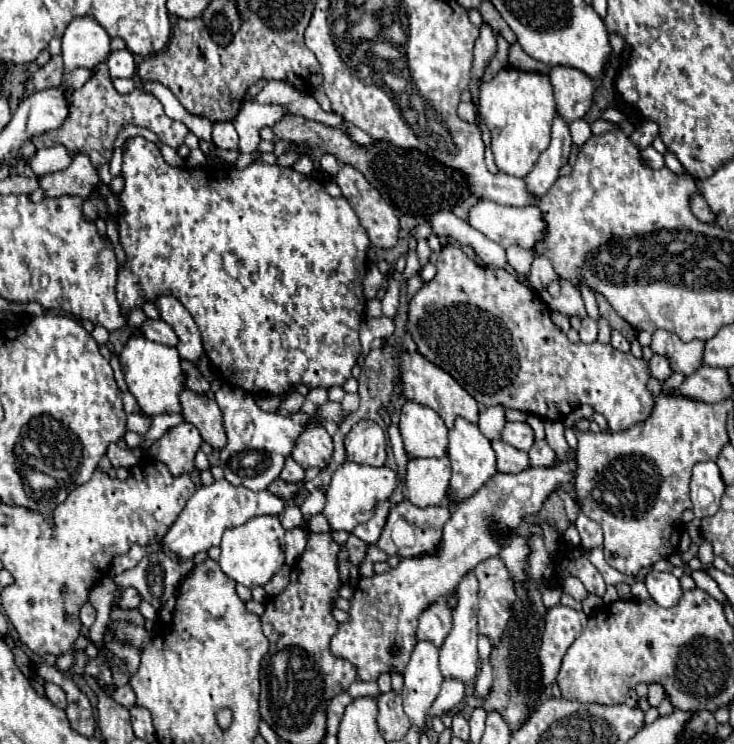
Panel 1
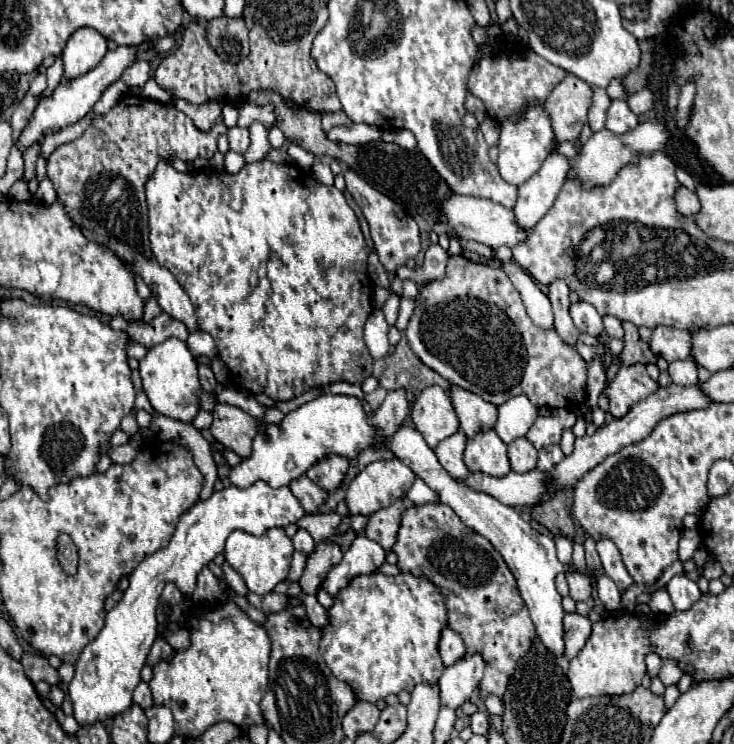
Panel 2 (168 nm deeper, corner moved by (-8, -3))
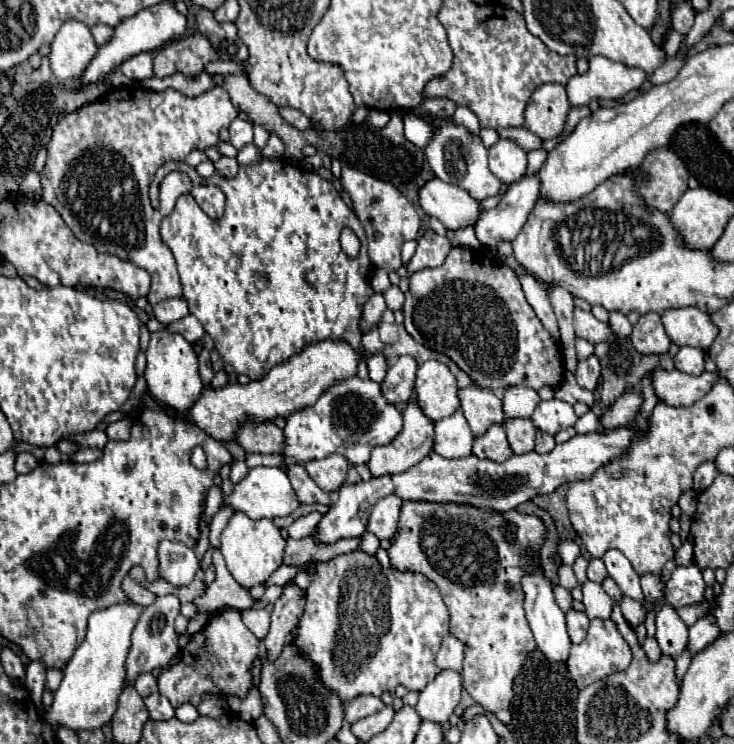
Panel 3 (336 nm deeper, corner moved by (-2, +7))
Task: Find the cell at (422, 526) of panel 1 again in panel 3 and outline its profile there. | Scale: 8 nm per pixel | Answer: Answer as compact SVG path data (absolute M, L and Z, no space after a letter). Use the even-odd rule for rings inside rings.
M403 502L399 530L387 550L393 568L421 572L437 584L451 614L451 634L465 644L463 688L477 704L493 714L509 708L513 678L519 674L525 656L535 650L535 638L523 612L519 580L531 572L531 558L525 558L523 552L529 546L539 552L543 540L543 522L537 516L515 510L503 518L475 506L455 506L455 502ZM505 520L517 526L515 544L501 530Z

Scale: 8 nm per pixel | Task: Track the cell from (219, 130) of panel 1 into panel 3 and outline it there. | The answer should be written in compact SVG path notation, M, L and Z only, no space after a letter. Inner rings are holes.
M235 118L229 126L229 136L231 136L231 144L239 150L253 142L253 126L241 118Z

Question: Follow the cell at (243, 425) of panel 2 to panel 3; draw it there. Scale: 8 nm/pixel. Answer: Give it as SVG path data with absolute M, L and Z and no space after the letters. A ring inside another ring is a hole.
M245 422L235 434L235 442L245 452L275 454L283 448L283 432L273 422Z

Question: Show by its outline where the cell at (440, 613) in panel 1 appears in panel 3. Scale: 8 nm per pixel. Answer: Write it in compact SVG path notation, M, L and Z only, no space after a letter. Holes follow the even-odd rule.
M447 634L437 654L437 666L461 670L461 664L463 664L463 642L459 642L453 634Z

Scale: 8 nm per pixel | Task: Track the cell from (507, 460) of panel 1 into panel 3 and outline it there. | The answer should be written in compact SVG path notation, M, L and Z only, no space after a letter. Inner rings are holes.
M515 418L503 424L505 432L507 432L507 440L509 446L513 450L513 454L525 454L533 450L533 442L535 442L535 426L531 424L531 420L523 420L523 418Z

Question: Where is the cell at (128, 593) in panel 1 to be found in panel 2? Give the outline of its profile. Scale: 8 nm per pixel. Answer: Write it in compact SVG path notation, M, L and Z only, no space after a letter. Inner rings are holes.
M257 480L253 486L243 490L229 486L221 492L213 492L209 500L197 502L189 512L185 512L171 542L153 556L145 558L133 570L125 596L107 612L105 626L97 638L83 648L79 662L75 664L75 676L69 684L75 720L81 726L91 726L95 722L115 718L133 704L133 690L141 682L141 668L145 666L149 648L157 638L155 610L167 582L173 582L183 594L193 594L197 574L223 552L225 540L233 530L261 536L269 528L285 528L287 524L295 524L303 514L305 510L291 494L289 486L271 488L263 480Z

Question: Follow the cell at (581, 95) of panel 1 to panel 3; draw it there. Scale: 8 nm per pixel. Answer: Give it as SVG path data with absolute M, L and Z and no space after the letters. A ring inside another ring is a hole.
M553 82L543 84L533 92L525 108L525 128L537 134L541 140L557 138L565 128L569 110L567 88Z

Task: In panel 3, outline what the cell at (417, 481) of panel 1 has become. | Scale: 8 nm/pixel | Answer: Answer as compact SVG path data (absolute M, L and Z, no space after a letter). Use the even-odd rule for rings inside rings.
M461 410L439 420L435 424L435 446L433 450L443 458L463 458L471 454L473 432Z

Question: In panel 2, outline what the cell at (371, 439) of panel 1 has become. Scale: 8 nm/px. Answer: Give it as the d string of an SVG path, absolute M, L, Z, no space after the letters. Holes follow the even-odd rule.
M399 388L387 392L381 406L373 412L373 420L377 420L377 428L381 428L381 432L393 432L393 428L399 428L409 412L407 390Z

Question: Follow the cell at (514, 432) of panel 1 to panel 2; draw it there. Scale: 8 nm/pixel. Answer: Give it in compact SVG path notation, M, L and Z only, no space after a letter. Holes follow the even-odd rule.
M565 408L553 410L553 414L537 418L537 422L527 432L527 440L531 440L537 450L541 450L543 446L559 444L563 432L569 430L569 428L573 428L575 422L577 422L575 412L565 410Z

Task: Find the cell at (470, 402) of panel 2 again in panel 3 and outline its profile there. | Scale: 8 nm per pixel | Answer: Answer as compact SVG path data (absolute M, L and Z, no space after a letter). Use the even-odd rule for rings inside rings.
M469 386L459 390L459 400L461 400L461 410L475 436L485 434L485 430L491 424L503 422L501 398L495 396L491 390Z

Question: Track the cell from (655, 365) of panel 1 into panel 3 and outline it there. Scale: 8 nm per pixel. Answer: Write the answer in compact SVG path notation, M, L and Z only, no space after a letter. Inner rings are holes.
M685 346L685 348L679 348L679 352L677 352L677 356L673 360L675 360L675 368L679 372L697 376L697 374L703 372L703 358L705 358L703 350Z

